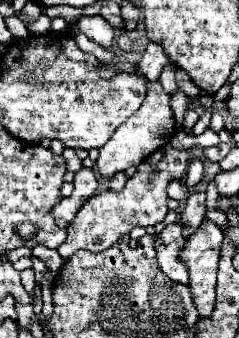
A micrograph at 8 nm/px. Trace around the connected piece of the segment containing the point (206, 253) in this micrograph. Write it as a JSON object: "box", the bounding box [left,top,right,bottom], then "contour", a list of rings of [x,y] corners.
{"box":[179,220,223,318],"contour":[[[203,220],[203,224],[185,240],[179,258],[183,260],[189,272],[189,290],[193,294],[193,304],[201,318],[207,318],[213,312],[215,298],[215,276],[217,262],[221,252],[223,232],[211,220]]]}

